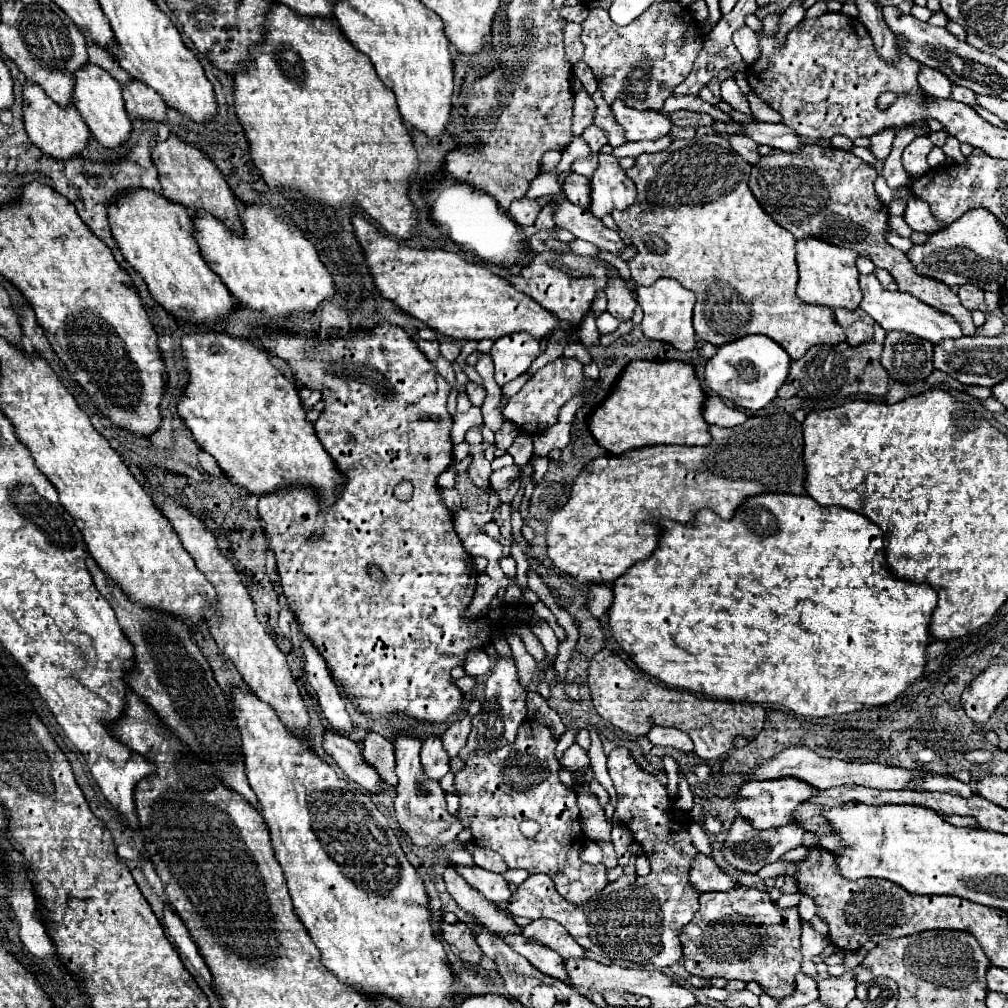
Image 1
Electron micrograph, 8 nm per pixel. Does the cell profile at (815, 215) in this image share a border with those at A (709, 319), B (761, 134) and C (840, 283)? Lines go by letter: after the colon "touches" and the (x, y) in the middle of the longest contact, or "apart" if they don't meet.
A: touches (761, 206)
B: touches (789, 151)
C: touches (830, 242)

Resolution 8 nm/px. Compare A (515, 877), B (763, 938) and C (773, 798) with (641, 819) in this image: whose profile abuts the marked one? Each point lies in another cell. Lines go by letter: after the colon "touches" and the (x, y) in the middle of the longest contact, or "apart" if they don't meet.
A: touches (524, 879)
B: touches (687, 924)
C: apart

